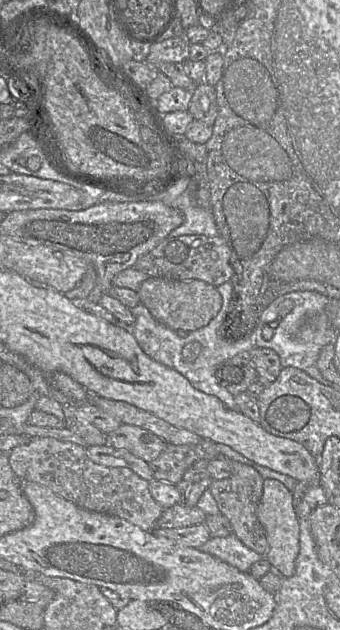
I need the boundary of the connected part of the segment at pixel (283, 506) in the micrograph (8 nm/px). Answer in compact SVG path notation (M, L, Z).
M265 479L263 494L257 508L257 516L268 542L268 551L264 557L280 576L292 576L295 572L295 561L299 554L300 533L292 492L278 480Z

